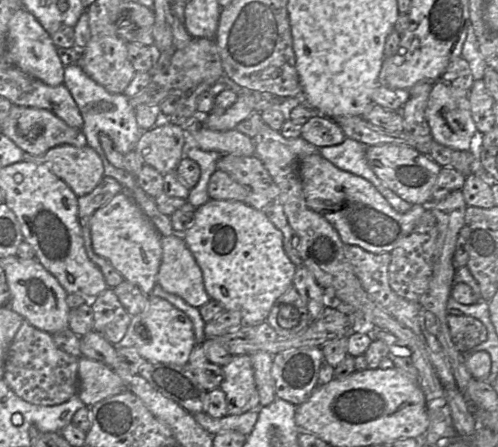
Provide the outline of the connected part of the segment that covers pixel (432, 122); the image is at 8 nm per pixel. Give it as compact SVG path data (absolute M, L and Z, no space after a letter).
M441 80L433 84L427 102L426 117L432 138L444 146L467 151L476 146L477 139L482 138L472 117L469 91L456 91Z

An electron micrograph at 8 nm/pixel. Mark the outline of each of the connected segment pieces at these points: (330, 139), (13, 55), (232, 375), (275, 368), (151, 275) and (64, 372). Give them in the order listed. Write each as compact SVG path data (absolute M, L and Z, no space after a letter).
M323 115L306 121L300 136L318 148L339 145L347 138L336 120Z
M26 9L18 10L8 23L6 54L8 62L47 85L58 86L64 82L64 68L51 35Z
M235 355L228 364L222 366L222 369L223 380L219 388L226 396L227 415L240 415L259 409L260 401L250 355Z
M321 347L290 348L276 354L271 370L276 397L295 406L305 402L318 385L323 363Z
M119 192L94 212L90 220L90 236L93 251L97 255L106 259L124 280L150 295L157 284L162 259L162 236L128 193Z
M23 320L9 345L3 379L17 396L29 403L42 406L62 404L78 393L78 360L60 350L52 334Z

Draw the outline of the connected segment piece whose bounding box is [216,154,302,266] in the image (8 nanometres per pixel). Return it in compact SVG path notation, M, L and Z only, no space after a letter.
M222 154L216 166L217 170L227 172L234 180L247 190L248 196L246 203L263 212L275 227L283 233L283 243L286 254L296 266L300 266L302 264L302 259L298 251L299 236L288 222L280 199L280 190L263 162L255 155L248 157L233 154Z

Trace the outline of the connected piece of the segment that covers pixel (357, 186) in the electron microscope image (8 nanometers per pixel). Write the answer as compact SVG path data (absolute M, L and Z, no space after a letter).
M319 153L300 161L299 175L307 206L335 227L344 244L357 245L374 254L391 252L413 230L428 207L416 204L407 212L399 213L371 182L337 168Z

